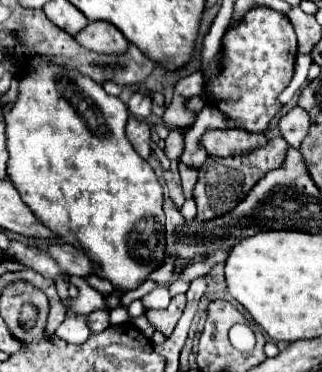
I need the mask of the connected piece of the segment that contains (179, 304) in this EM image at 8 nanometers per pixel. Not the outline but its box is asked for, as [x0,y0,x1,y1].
[146,295,186,337]

